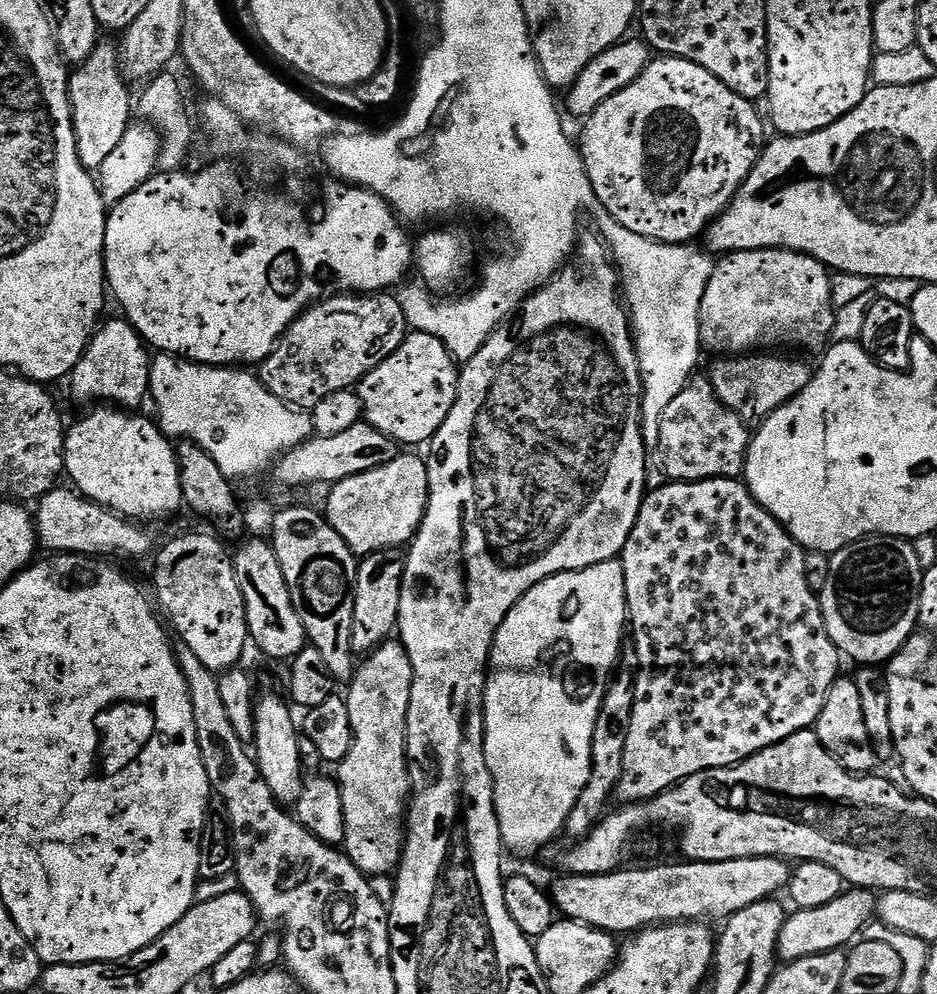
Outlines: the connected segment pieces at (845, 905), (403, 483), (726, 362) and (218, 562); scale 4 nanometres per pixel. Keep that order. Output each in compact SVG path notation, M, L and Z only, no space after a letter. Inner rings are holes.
M852 888L844 891L834 902L826 902L826 906L818 906L818 910L805 908L793 911L785 919L782 934L778 938L777 957L781 961L791 962L810 958L814 954L826 954L847 949L863 933L876 916L875 891L867 888Z
M398 454L386 466L339 480L327 492L328 525L356 557L363 558L371 552L400 548L415 537L428 508L428 466L421 457Z
M737 354L717 359L710 379L718 398L745 422L759 422L790 402L812 381L813 369L800 360L787 360L772 354ZM753 420L753 421L752 421Z
M192 532L189 536L180 536L172 540L156 556L156 596L160 599L159 607L164 607L163 615L168 615L167 623L176 627L176 636L190 650L194 650L198 662L202 662L211 672L223 674L231 671L241 663L244 647L249 647L250 637L246 622L246 606L242 598L242 590L238 586L236 571L232 565L230 552L224 549L225 541L215 535L207 536L204 532Z

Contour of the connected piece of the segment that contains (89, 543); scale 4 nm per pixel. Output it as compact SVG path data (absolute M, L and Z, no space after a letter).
M53 488L35 505L36 539L39 547L48 551L45 553L112 558L112 555L144 556L153 551L152 536L144 529L147 527L143 523L119 516L112 509L86 500L79 492L68 488Z

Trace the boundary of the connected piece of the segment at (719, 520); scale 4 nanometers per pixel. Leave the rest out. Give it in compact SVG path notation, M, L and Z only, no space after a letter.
M719 476L713 480L666 482L660 489L649 491L634 522L634 530L630 530L630 538L621 552L620 561L626 582L630 640L640 659L633 687L633 713L622 756L621 776L614 791L615 799L620 799L621 805L643 804L646 800L661 796L681 780L711 768L733 768L746 758L815 725L822 714L826 694L830 694L830 686L838 679L839 672L836 671L840 668L842 657L826 630L820 597L810 590L810 582L806 582L805 549L752 497L743 479Z

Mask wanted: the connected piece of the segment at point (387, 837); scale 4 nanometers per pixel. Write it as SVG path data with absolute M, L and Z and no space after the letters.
M389 638L367 653L347 685L352 745L338 766L344 811L343 851L369 878L395 873L406 839L406 809L410 803L408 778L408 707L414 670L410 654L399 639Z

